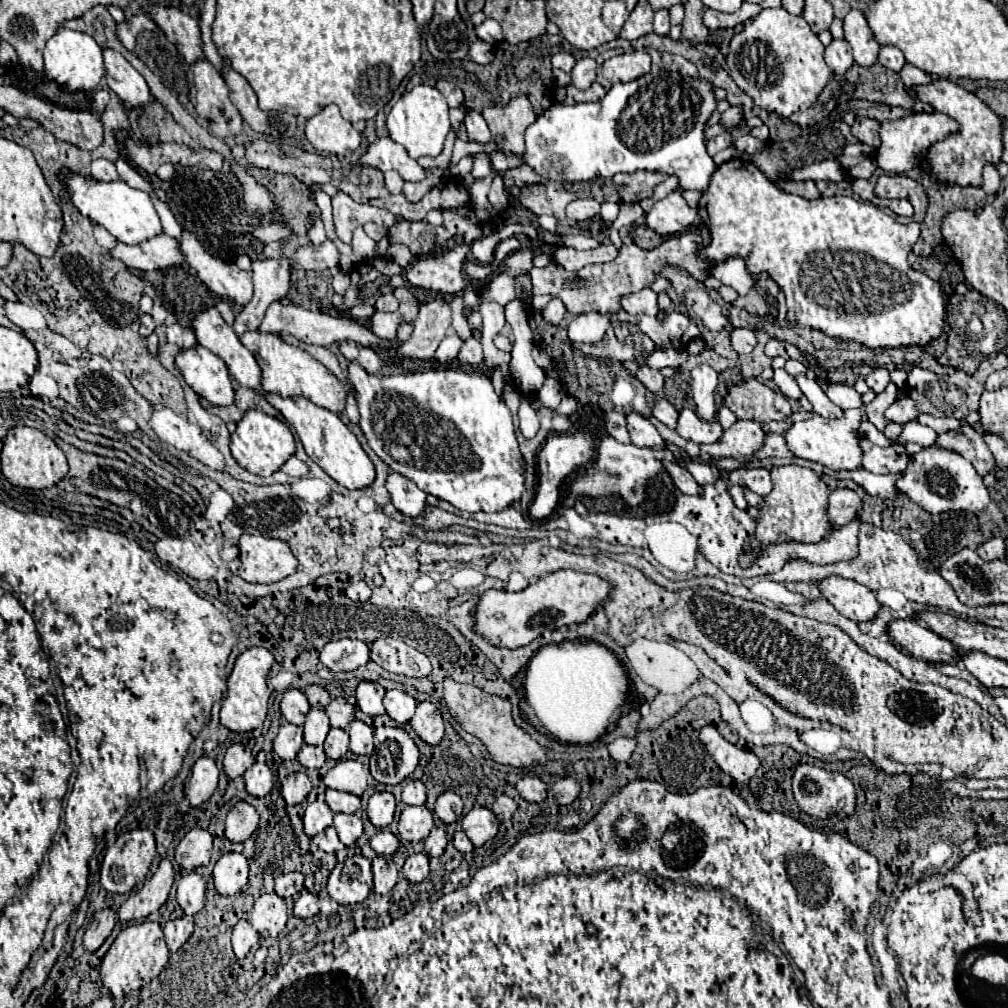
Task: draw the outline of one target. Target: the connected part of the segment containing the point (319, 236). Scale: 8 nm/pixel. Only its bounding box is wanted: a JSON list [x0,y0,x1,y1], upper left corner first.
[308,215,326,245]

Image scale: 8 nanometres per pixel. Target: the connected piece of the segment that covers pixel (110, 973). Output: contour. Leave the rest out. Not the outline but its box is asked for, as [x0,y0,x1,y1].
[100,921,170,999]

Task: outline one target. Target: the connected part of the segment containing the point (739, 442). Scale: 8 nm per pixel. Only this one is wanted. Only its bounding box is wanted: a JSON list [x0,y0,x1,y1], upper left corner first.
[700,421,764,459]

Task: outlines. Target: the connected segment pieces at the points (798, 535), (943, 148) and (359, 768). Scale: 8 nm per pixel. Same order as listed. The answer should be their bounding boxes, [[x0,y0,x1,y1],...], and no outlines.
[[756,465,832,543],[910,79,1002,185],[324,761,368,795]]

